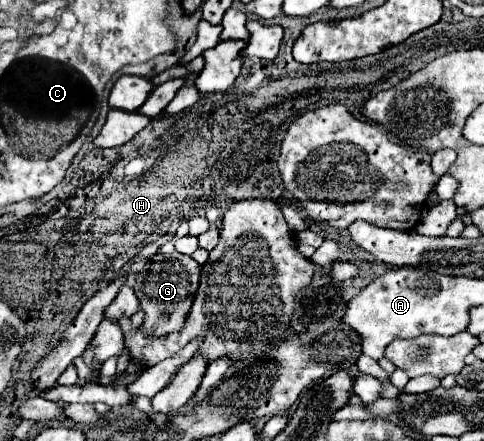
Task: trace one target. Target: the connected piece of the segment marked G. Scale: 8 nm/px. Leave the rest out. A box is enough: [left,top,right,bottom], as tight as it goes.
[135,252,201,336]

